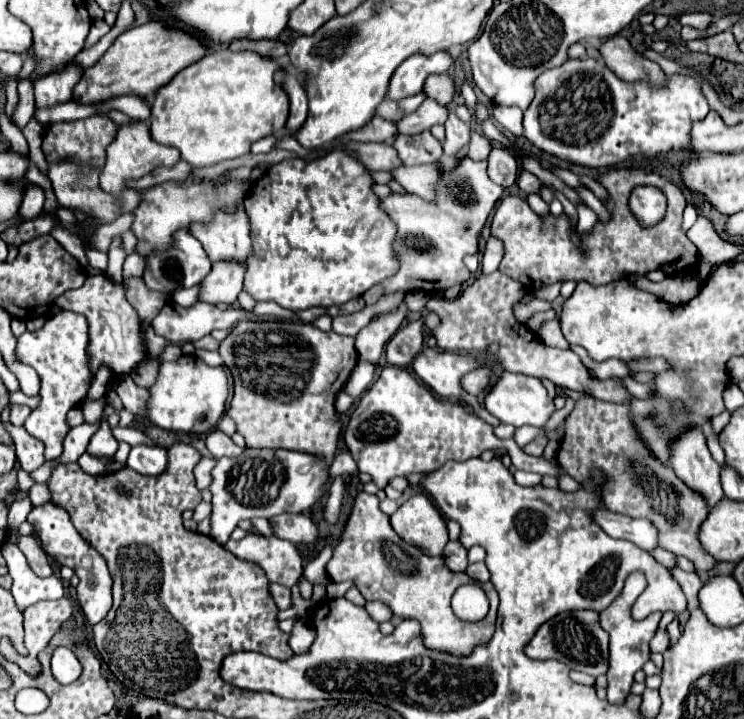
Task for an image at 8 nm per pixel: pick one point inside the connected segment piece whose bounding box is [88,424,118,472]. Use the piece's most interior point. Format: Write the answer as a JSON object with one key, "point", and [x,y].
{"point":[102,445]}

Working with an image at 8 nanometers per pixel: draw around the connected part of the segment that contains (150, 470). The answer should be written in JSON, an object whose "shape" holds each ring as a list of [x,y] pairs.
{"shape":[[[138,444],[132,446],[126,466],[148,476],[156,476],[164,472],[166,468],[166,450],[158,446],[148,446],[148,444]]]}

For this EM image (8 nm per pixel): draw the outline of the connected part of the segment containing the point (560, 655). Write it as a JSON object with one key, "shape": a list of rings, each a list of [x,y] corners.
{"shape":[[[572,610],[550,618],[538,628],[524,652],[534,660],[560,660],[572,670],[580,670],[590,676],[606,674],[608,670],[608,638],[600,628],[598,612],[594,610]]]}

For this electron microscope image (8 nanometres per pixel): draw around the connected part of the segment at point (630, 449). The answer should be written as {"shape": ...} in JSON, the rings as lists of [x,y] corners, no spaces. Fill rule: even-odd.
{"shape":[[[592,396],[576,400],[574,410],[566,418],[566,434],[560,442],[556,460],[576,482],[590,476],[590,466],[606,470],[606,474],[614,478],[614,486],[602,494],[602,502],[606,502],[608,510],[630,514],[634,518],[650,518],[660,530],[660,548],[666,548],[676,556],[686,556],[696,570],[714,570],[718,564],[716,558],[712,558],[698,540],[700,526],[708,516],[706,502],[686,488],[670,466],[658,466],[658,462],[650,462],[650,458],[642,454],[642,446],[634,442],[628,404],[602,402]]]}

